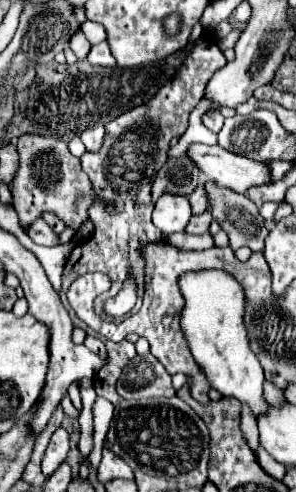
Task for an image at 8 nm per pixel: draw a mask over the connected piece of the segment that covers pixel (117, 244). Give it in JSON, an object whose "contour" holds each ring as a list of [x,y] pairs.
{"contour":[[[203,34],[197,40],[191,54],[185,58],[185,62],[175,72],[175,76],[171,80],[167,80],[149,102],[107,122],[103,146],[97,152],[85,152],[81,156],[83,170],[91,178],[97,196],[117,204],[117,216],[113,216],[113,218],[109,218],[99,206],[95,206],[91,210],[95,232],[91,238],[83,240],[71,252],[67,266],[63,270],[63,284],[61,284],[58,295],[69,312],[73,326],[79,326],[87,334],[93,334],[93,332],[69,306],[66,296],[67,286],[71,286],[71,282],[75,278],[79,278],[87,272],[97,272],[97,270],[109,274],[112,286],[123,286],[123,282],[129,276],[133,276],[137,286],[140,286],[136,310],[140,309],[145,286],[145,262],[141,250],[147,244],[155,244],[163,238],[161,231],[157,230],[151,222],[153,178],[155,178],[157,170],[167,162],[169,142],[173,140],[173,136],[181,136],[187,130],[191,110],[203,98],[205,86],[211,80],[211,76],[219,68],[223,68],[225,62],[227,60],[225,60],[223,52],[219,50],[215,38],[211,34]]]}

